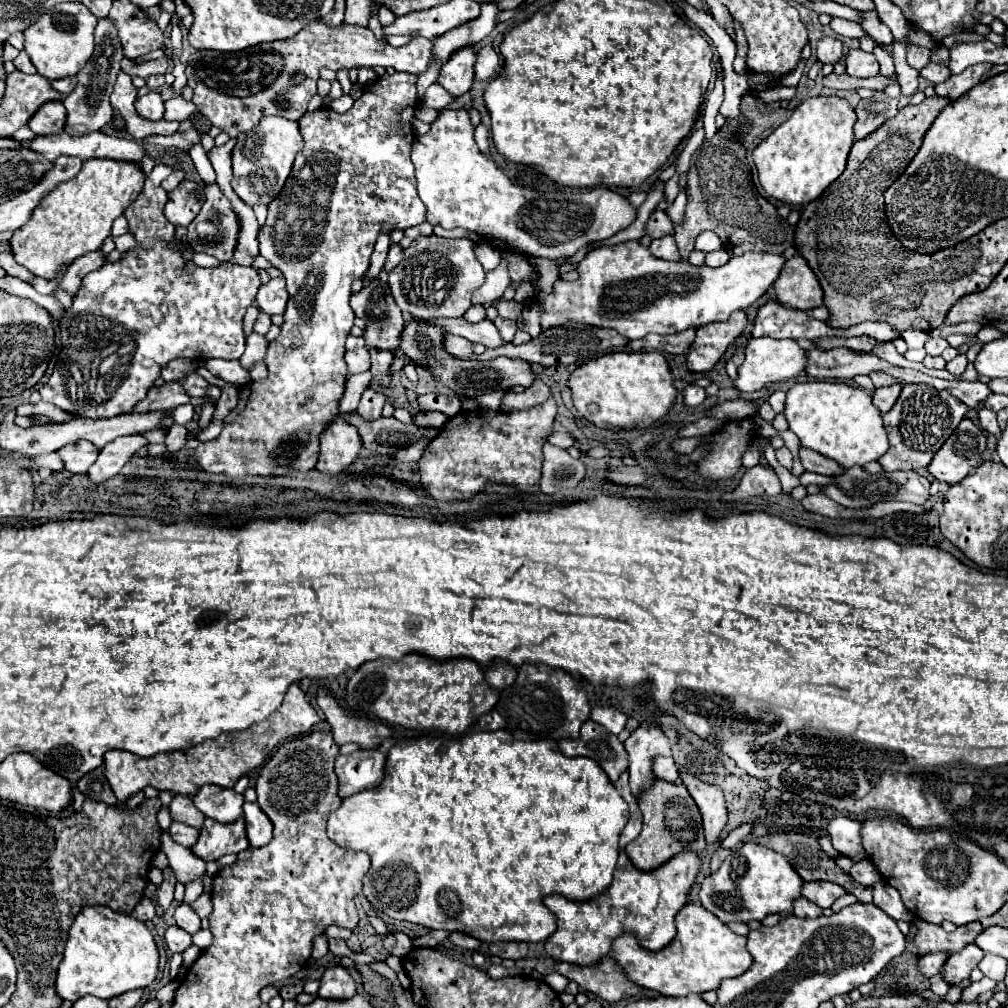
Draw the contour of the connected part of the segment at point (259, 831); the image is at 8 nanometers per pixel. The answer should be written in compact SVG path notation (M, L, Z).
M245 802L243 812L245 812L245 832L247 832L249 846L251 848L265 846L273 836L271 822L267 820L267 816L263 814L263 810L257 804Z

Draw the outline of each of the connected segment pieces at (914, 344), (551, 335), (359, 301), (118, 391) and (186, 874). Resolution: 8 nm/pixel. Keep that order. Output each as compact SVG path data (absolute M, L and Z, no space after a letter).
M909 329L902 333L901 337L906 341L909 349L923 348L929 338L928 332Z
M567 326L567 328L549 328L547 332L541 332L539 338L527 342L527 344L505 344L501 348L487 348L481 355L473 354L469 359L478 361L489 361L499 358L499 356L509 356L509 358L521 358L531 364L541 364L541 366L569 366L575 362L585 362L585 356L599 356L607 352L609 348L621 348L627 346L627 338L621 336L615 330L603 330L603 328L591 328L591 326Z
M375 280L361 292L353 294L351 308L355 316L365 320L363 338L367 348L389 350L389 352L399 350L399 340L405 328L405 320L385 282Z
M157 164L145 178L143 190L125 212L129 232L137 242L135 248L125 252L117 262L105 262L101 270L89 272L83 278L81 292L77 292L73 298L71 310L67 310L59 322L63 348L57 356L57 364L49 376L49 382L39 388L39 394L45 396L45 402L51 402L65 412L93 420L131 412L131 408L143 400L143 396L147 396L149 388L159 378L161 368L167 362L175 358L237 360L245 350L241 322L245 310L255 302L261 278L251 276L251 266L239 266L233 262L223 262L215 268L201 268L185 260L183 252L167 242L169 238L175 238L175 226L163 214L167 192L161 188L161 182L167 176L169 166Z
M169 832L161 834L161 852L167 856L169 866L173 868L179 882L189 882L195 878L205 878L205 862L169 836Z

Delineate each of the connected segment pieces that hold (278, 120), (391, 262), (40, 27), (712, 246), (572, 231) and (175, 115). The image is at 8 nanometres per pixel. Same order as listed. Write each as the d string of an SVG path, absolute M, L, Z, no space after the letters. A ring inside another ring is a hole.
M265 116L249 132L237 136L233 148L233 190L249 206L269 204L277 196L291 172L295 154L303 150L303 138L297 122L291 122L281 116Z
M393 244L391 250L389 250L389 258L387 258L387 262L385 262L383 268L385 268L387 272L391 272L391 270L395 268L395 264L399 264L401 256L403 256L403 248L401 248L399 244Z
M61 2L55 4L49 12L45 12L37 22L33 22L25 34L25 52L35 64L37 72L47 80L75 76L83 64L91 58L93 52L93 32L97 26L97 18L89 12L85 4L79 2Z
M703 232L695 240L695 249L701 250L701 252L713 252L713 250L719 250L722 247L723 244L715 232Z
M465 108L461 110L443 110L439 120L431 124L431 130L423 136L417 136L413 142L411 160L415 164L415 178L417 178L417 194L421 202L427 206L427 222L439 224L441 228L465 228L471 232L477 232L479 236L493 242L499 250L511 248L513 252L525 254L525 256L543 256L543 258L569 258L573 256L581 246L605 240L619 230L625 230L637 216L637 208L631 206L631 202L625 196L619 196L617 192L597 186L587 192L537 192L531 188L523 188L517 184L511 184L509 178L493 164L489 162L477 148L473 140L475 126L469 120L469 112ZM531 208L537 208L539 216L533 216ZM549 224L565 230L553 230Z
M175 96L175 98L171 98L171 100L167 100L165 102L165 120L177 120L177 122L183 122L183 120L187 120L189 116L193 116L193 112L195 112L197 108L195 108L195 104L193 102L187 102L187 100L183 100L181 96Z

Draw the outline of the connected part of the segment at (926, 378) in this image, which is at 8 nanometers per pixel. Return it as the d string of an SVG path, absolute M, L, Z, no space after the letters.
M903 368L903 370L909 370L909 380L911 380L911 382L905 383L924 383L932 385L936 390L947 390L973 410L976 409L979 402L983 402L991 394L987 384L983 384L983 382L967 382L967 380L959 380L959 378L943 380L913 369Z

